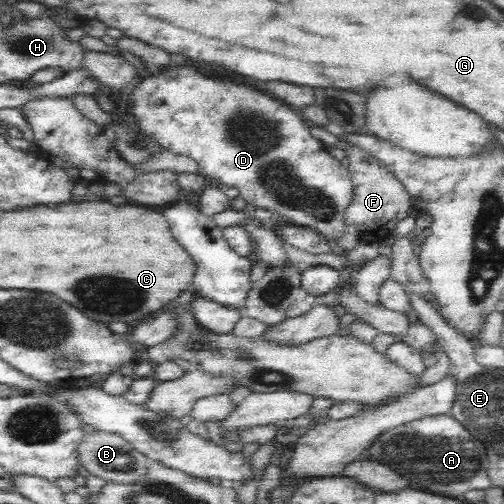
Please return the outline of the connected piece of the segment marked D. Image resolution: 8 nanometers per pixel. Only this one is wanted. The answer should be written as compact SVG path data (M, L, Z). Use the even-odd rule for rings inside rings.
M171 65L153 70L132 90L132 115L140 128L160 146L185 154L198 166L198 173L238 188L242 200L258 208L278 212L283 223L311 228L328 240L338 239L344 231L344 212L352 200L352 181L343 162L328 153L328 147L312 138L301 116L278 104L269 96L228 80L212 80L194 68Z

